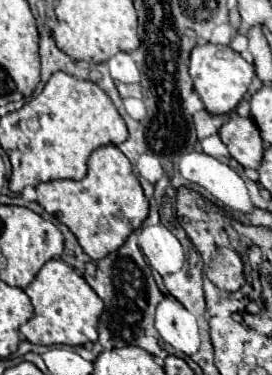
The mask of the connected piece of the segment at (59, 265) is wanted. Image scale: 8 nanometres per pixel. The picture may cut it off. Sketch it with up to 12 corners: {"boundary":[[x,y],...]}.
{"boundary":[[61,259],[27,285],[35,345],[97,341],[103,301]]}

